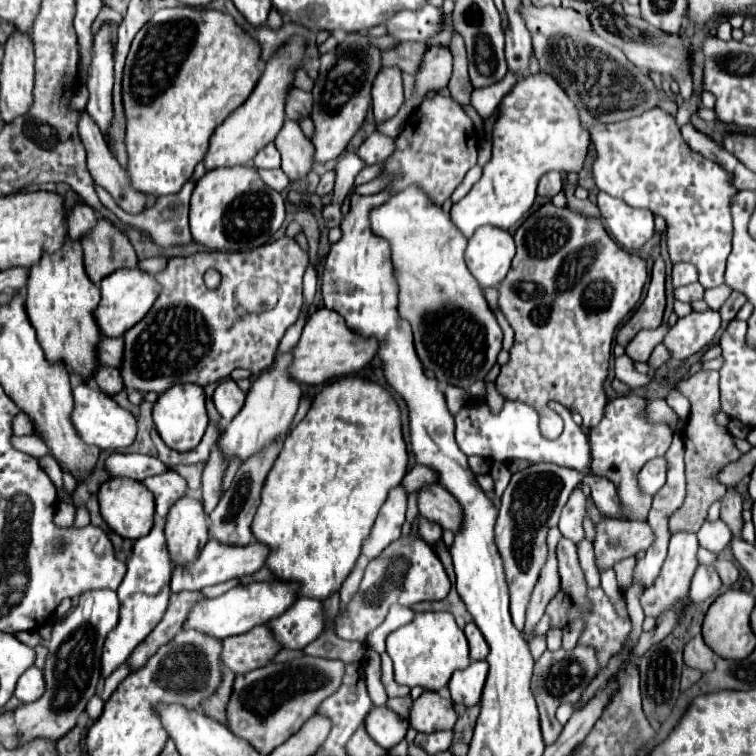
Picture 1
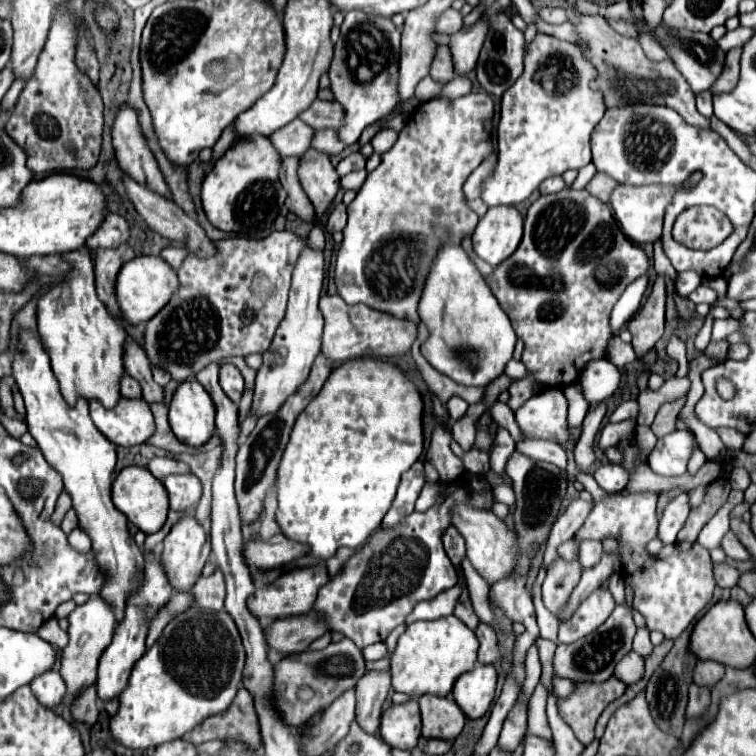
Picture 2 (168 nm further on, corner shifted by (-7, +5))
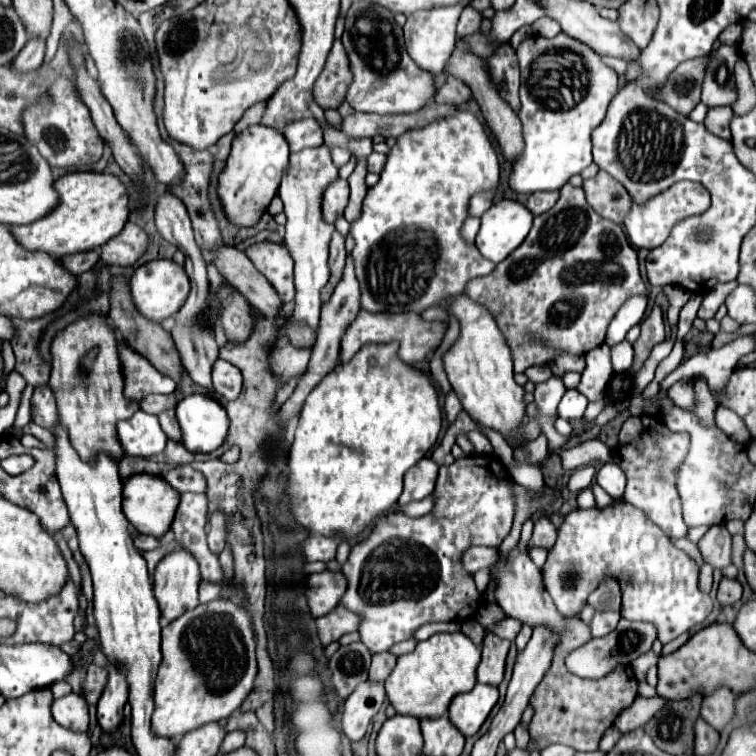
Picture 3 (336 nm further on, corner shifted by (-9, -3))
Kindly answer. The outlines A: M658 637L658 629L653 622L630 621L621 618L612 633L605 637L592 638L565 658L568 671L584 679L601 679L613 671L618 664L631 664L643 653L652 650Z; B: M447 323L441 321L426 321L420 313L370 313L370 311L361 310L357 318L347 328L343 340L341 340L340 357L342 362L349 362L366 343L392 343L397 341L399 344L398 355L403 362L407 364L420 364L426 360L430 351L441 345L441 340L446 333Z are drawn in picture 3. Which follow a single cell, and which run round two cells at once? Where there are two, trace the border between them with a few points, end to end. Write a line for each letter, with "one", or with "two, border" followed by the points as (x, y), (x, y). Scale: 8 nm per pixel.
A: one
B: one

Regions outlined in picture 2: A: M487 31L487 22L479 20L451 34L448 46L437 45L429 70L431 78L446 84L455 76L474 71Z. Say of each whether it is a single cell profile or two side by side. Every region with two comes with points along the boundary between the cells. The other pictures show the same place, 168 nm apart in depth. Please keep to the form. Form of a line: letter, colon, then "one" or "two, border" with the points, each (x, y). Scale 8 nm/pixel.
A: two, border (448, 46), (451, 65), (456, 75)

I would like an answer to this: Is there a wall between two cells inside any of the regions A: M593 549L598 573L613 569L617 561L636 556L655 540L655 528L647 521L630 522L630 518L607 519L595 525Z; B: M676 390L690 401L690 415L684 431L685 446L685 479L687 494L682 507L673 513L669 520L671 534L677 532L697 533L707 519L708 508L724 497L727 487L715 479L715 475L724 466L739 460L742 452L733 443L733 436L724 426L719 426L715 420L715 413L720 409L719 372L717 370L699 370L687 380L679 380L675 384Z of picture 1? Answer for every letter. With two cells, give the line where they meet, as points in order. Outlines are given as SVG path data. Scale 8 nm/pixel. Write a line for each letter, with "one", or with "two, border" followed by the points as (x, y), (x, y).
A: one
B: one

